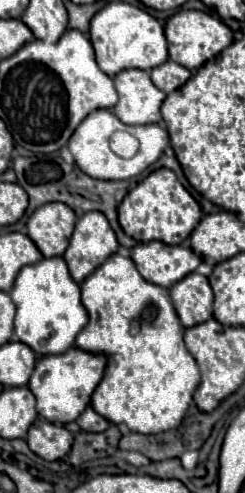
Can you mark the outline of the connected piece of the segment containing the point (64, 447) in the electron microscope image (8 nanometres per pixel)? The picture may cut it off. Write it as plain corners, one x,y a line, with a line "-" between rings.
37,418
31,424
25,442
29,444
31,452
35,452
43,460
51,462
51,460
61,460
69,454
71,444
73,444
73,434
69,430
65,430
63,426

